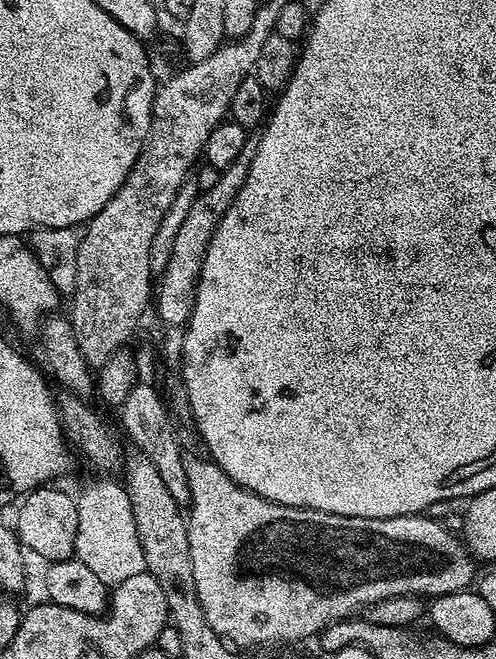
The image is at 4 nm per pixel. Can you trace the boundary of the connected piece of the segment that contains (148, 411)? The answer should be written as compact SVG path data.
M137 382L134 390L130 390L130 395L126 397L126 402L119 404L118 412L120 412L120 422L125 432L137 444L135 447L154 464L159 477L165 482L166 489L170 490L174 499L179 502L183 501L188 495L186 466L184 465L186 452L184 448L180 449L180 440L176 437L178 428L165 397L161 393L159 396L150 385Z

